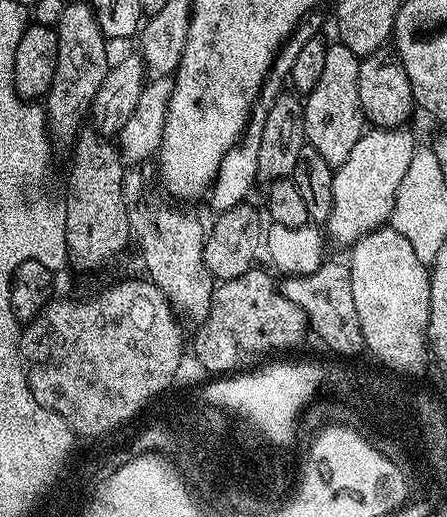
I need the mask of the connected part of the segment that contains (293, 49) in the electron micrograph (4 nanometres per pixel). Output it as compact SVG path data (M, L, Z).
M305 28L294 30L282 44L281 51L275 56L273 67L269 69L269 74L261 85L261 91L257 93L257 99L253 101L253 107L249 113L249 122L241 133L241 139L227 152L227 156L223 156L223 160L219 164L217 178L208 191L207 198L213 201L214 211L220 212L227 208L235 208L235 204L246 201L250 197L249 193L252 192L253 186L258 185L259 143L263 141L263 123L267 121L267 112L271 112L275 100L286 89L289 82L289 73L295 65L296 57L299 56L299 48L303 48L303 44L307 44L310 36L310 31L305 31Z

